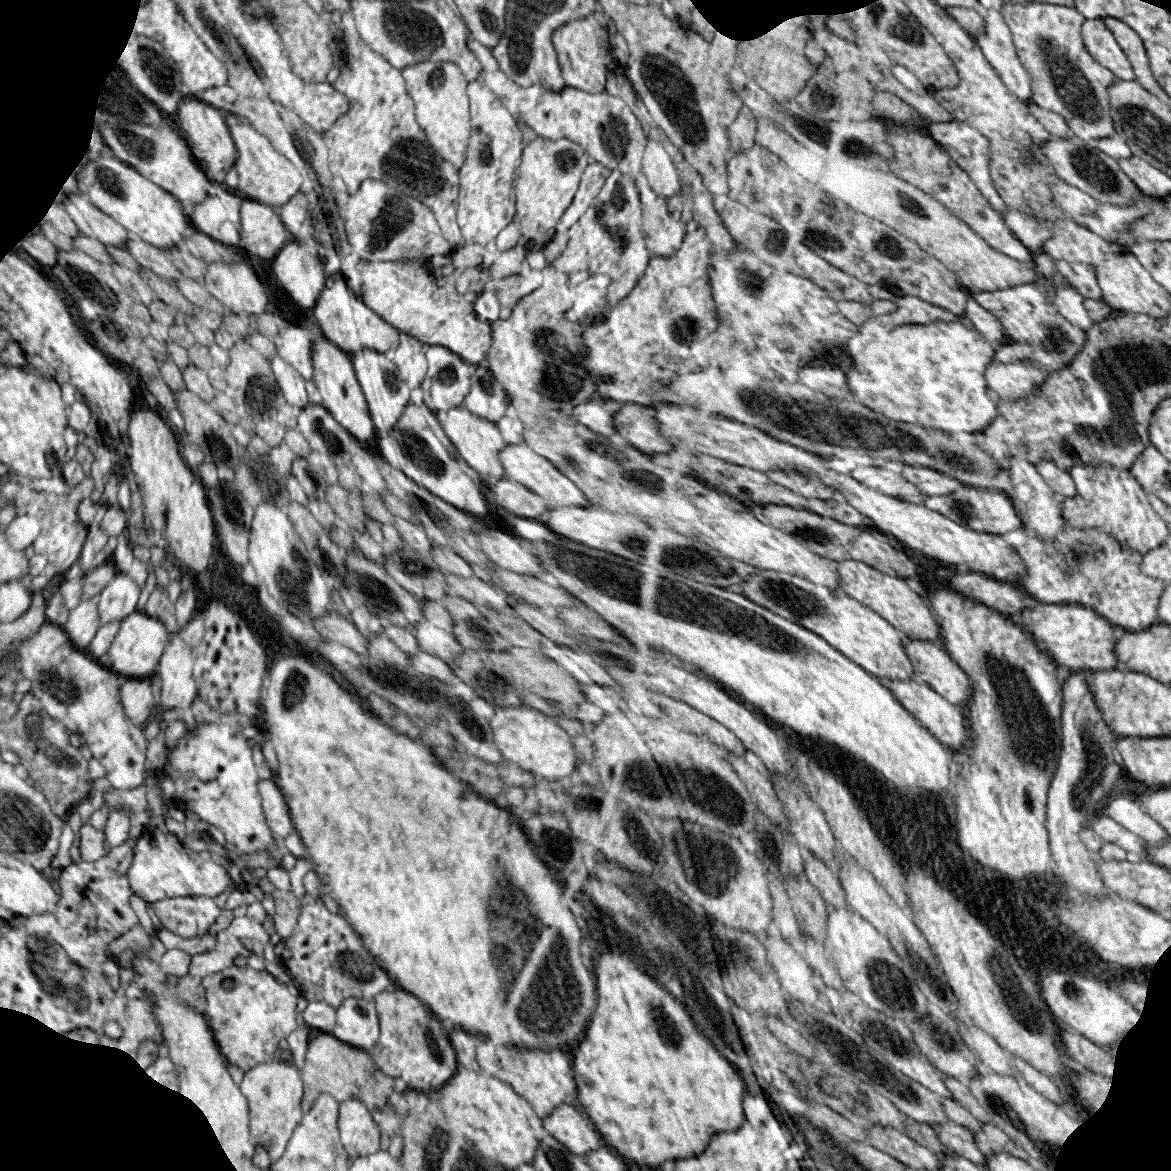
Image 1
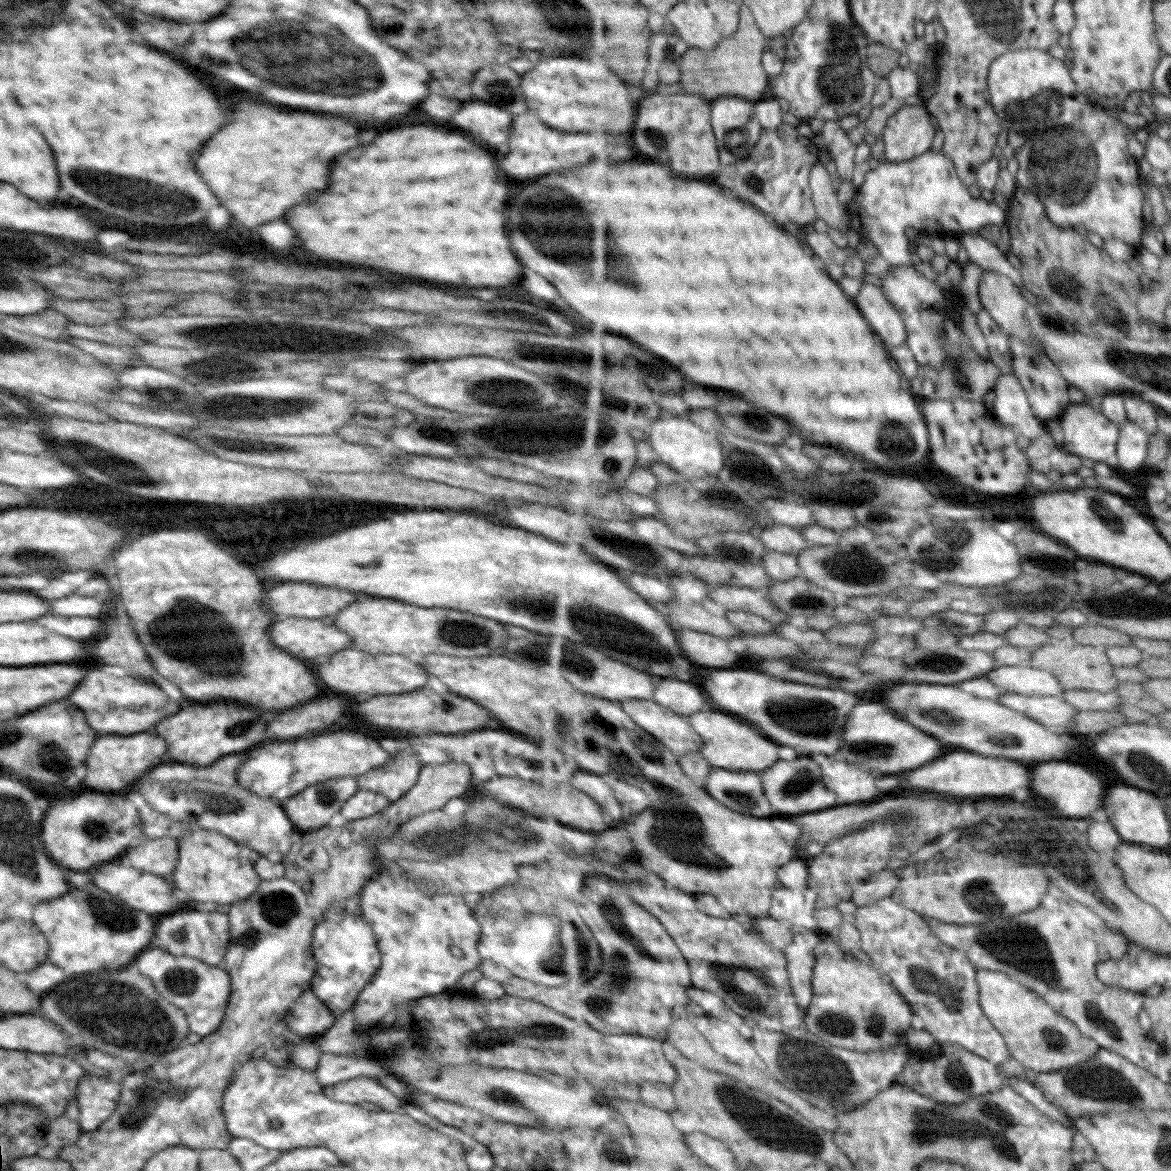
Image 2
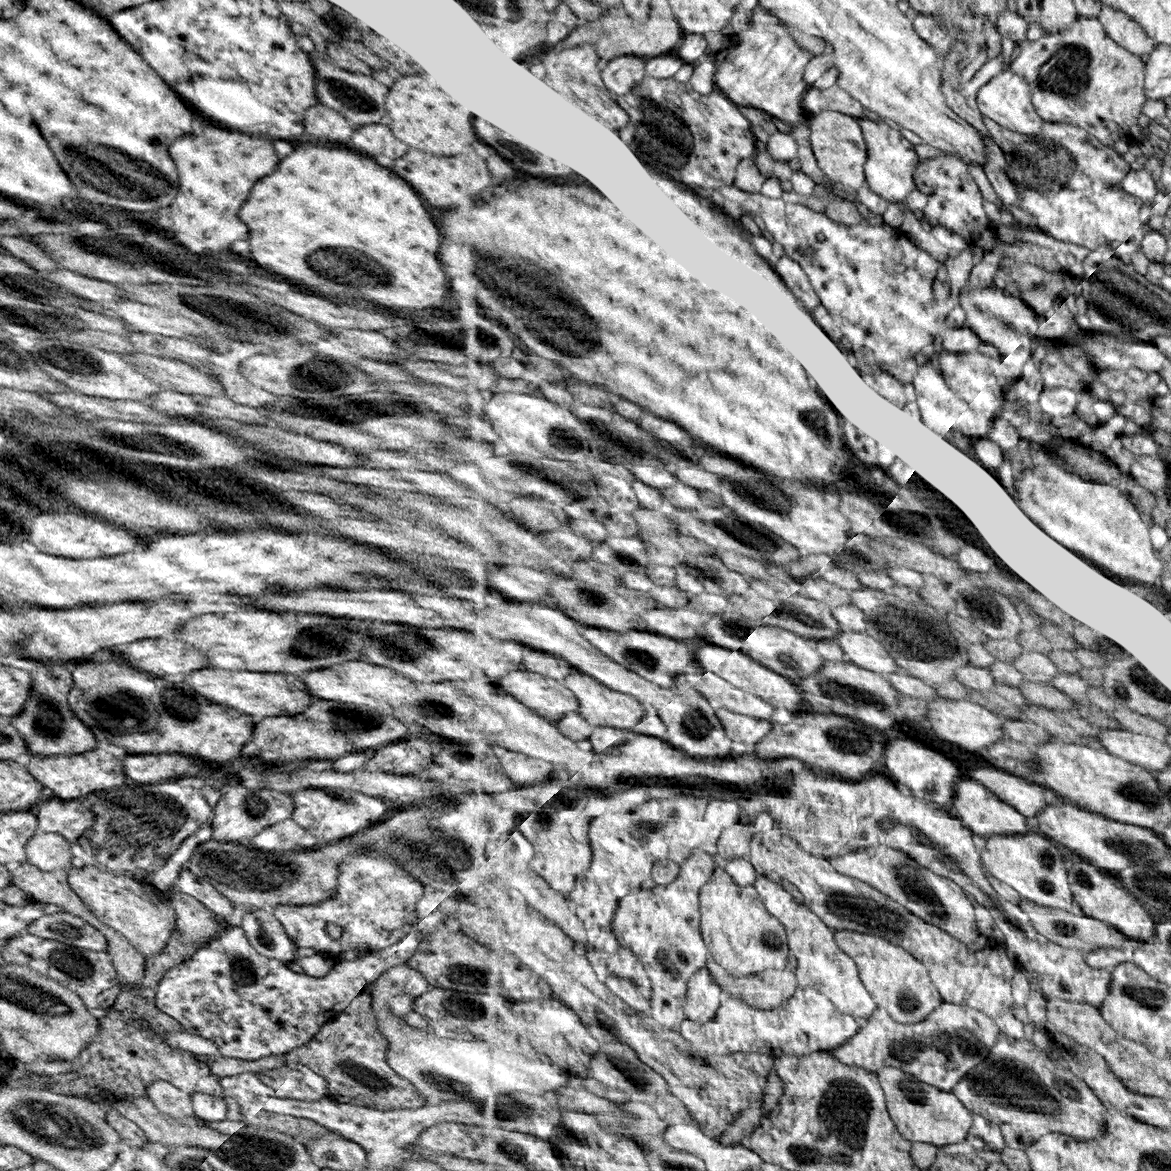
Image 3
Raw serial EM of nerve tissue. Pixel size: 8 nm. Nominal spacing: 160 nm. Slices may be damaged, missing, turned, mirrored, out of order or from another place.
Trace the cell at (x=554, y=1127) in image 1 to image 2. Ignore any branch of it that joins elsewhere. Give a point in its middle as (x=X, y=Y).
(x=487, y=122)

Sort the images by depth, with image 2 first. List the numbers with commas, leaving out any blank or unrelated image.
2, 1, 3

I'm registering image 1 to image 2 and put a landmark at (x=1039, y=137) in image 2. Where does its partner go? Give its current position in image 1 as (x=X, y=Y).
(x=27, y=850)

